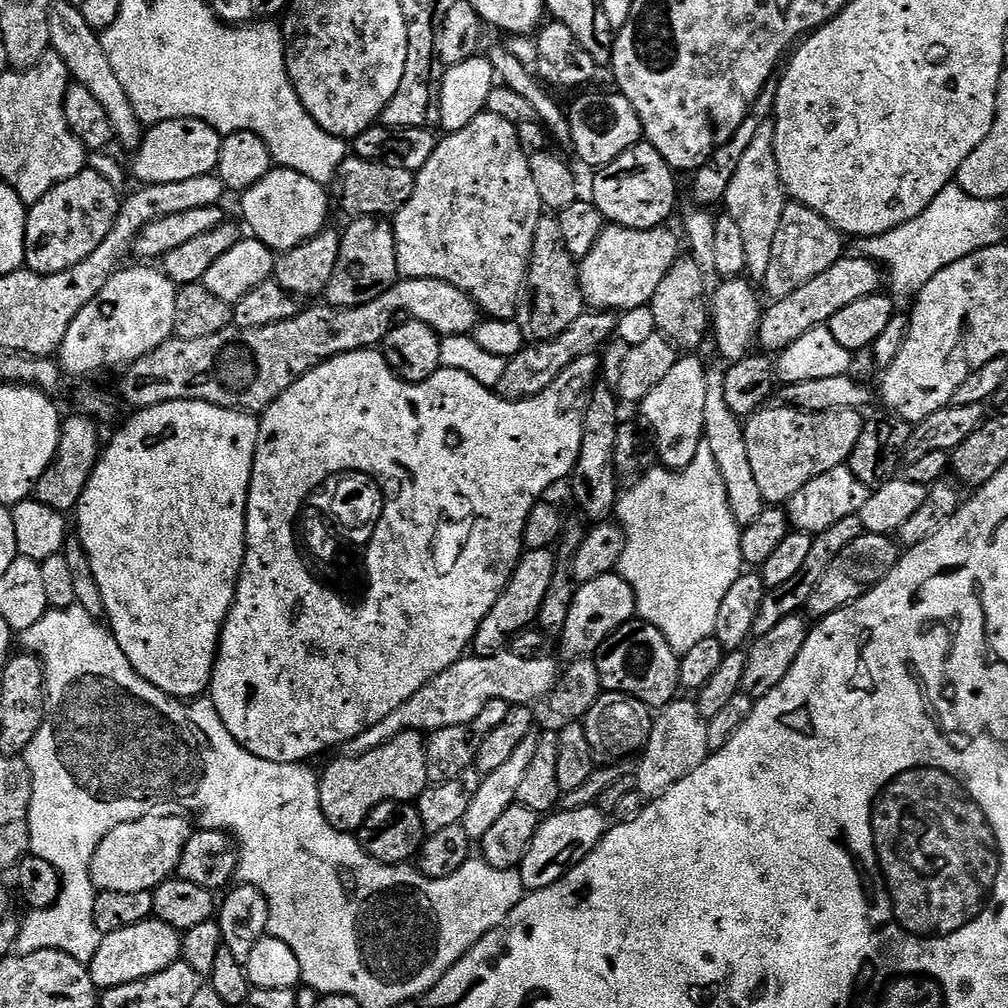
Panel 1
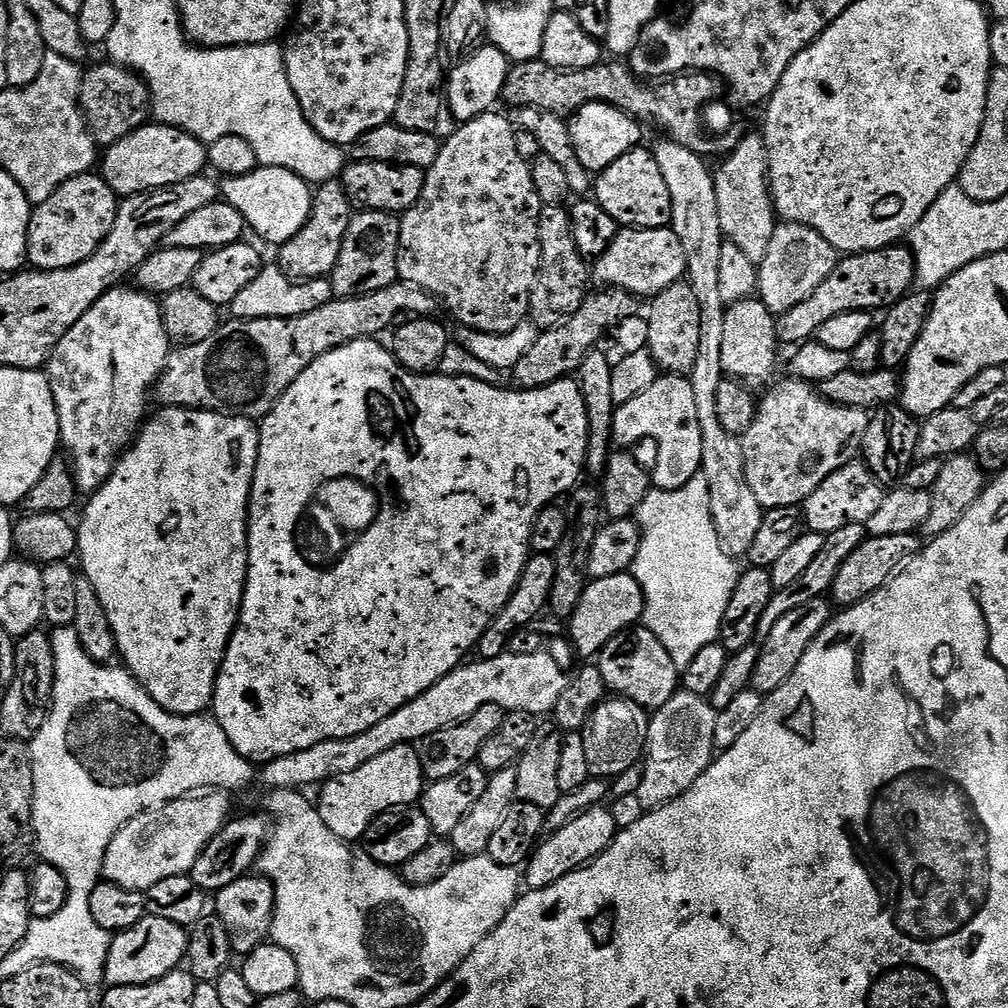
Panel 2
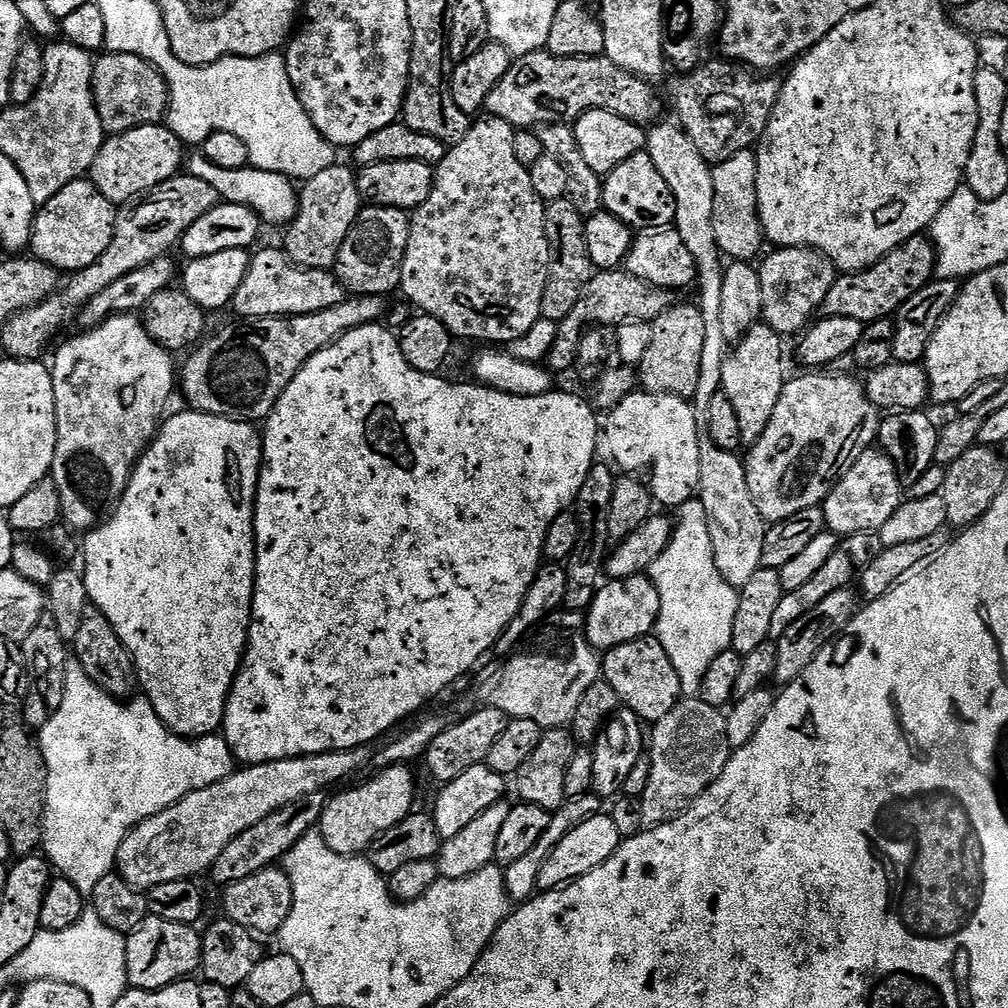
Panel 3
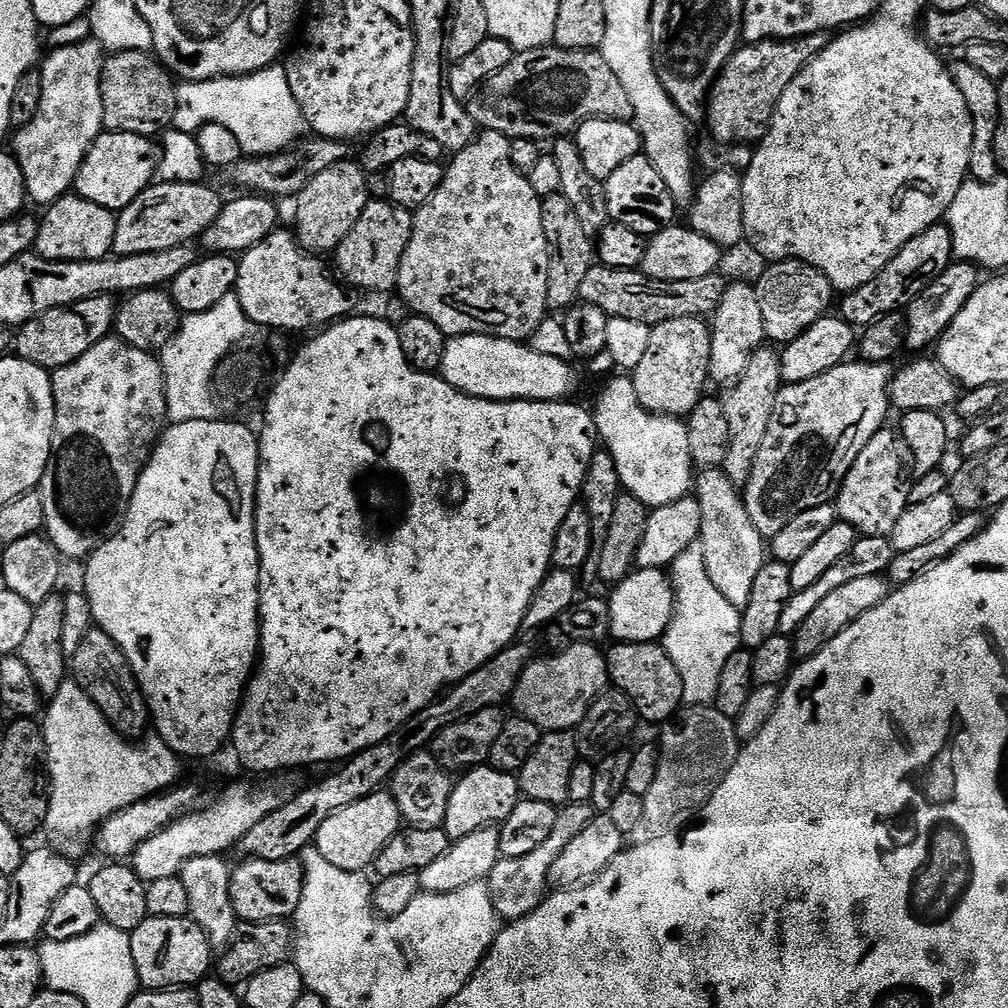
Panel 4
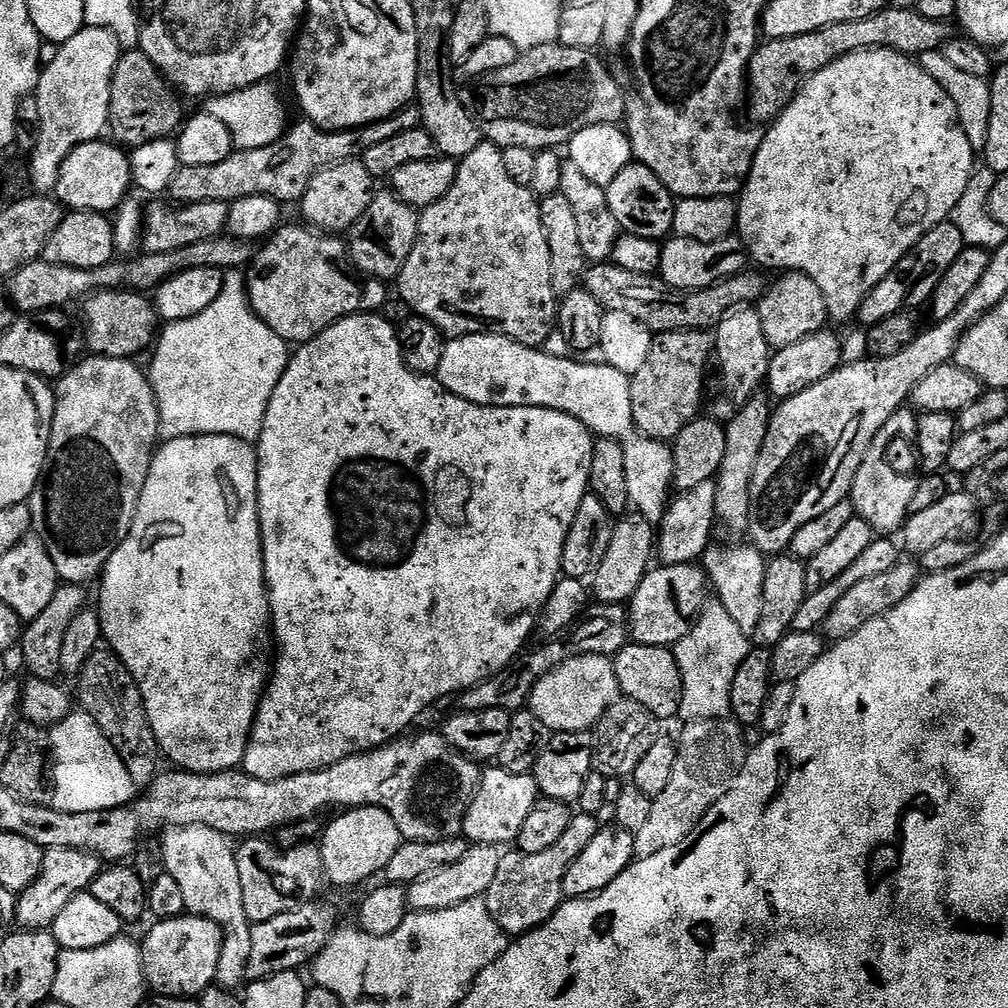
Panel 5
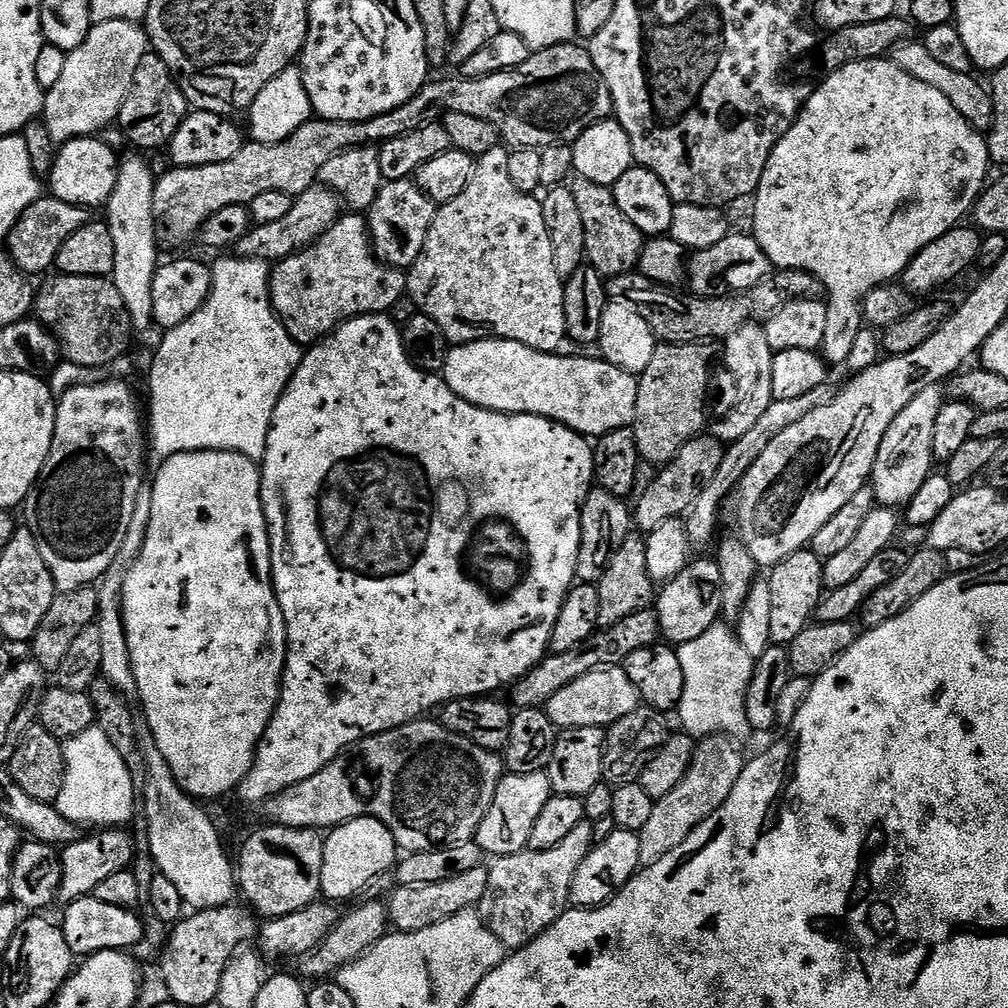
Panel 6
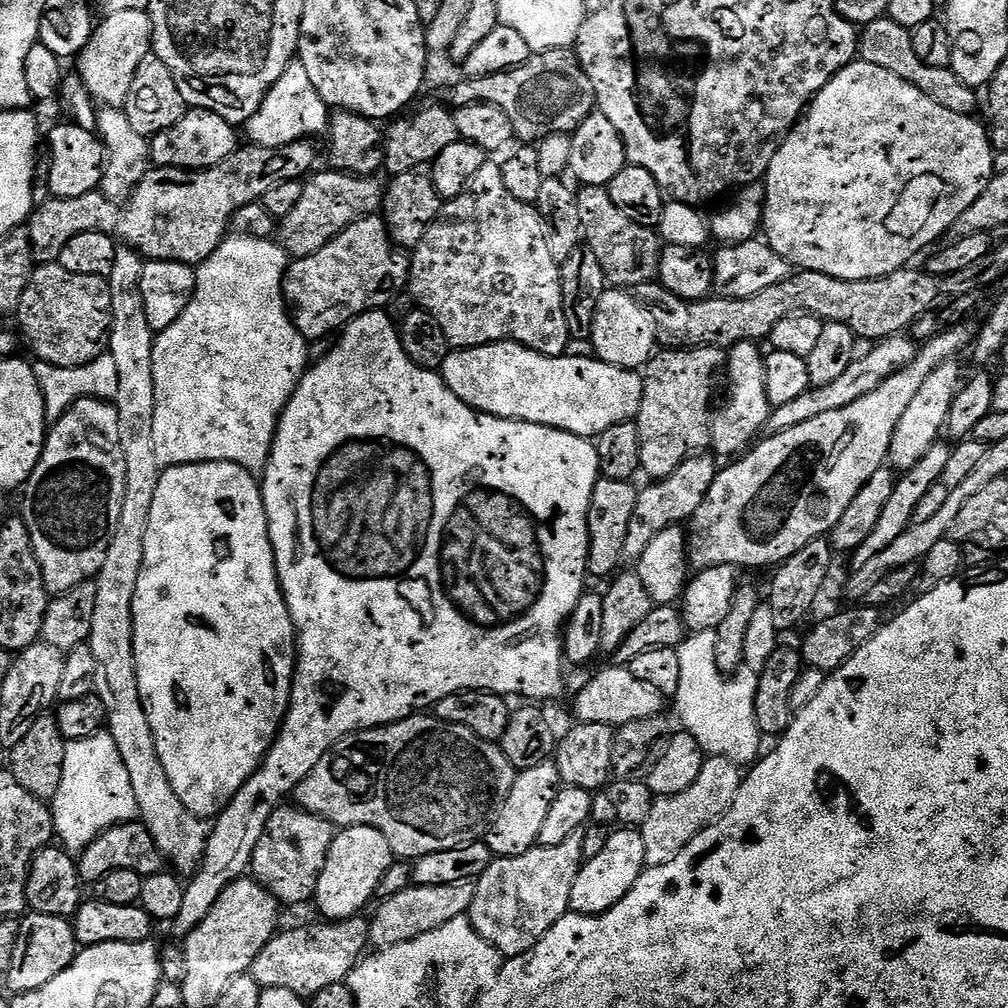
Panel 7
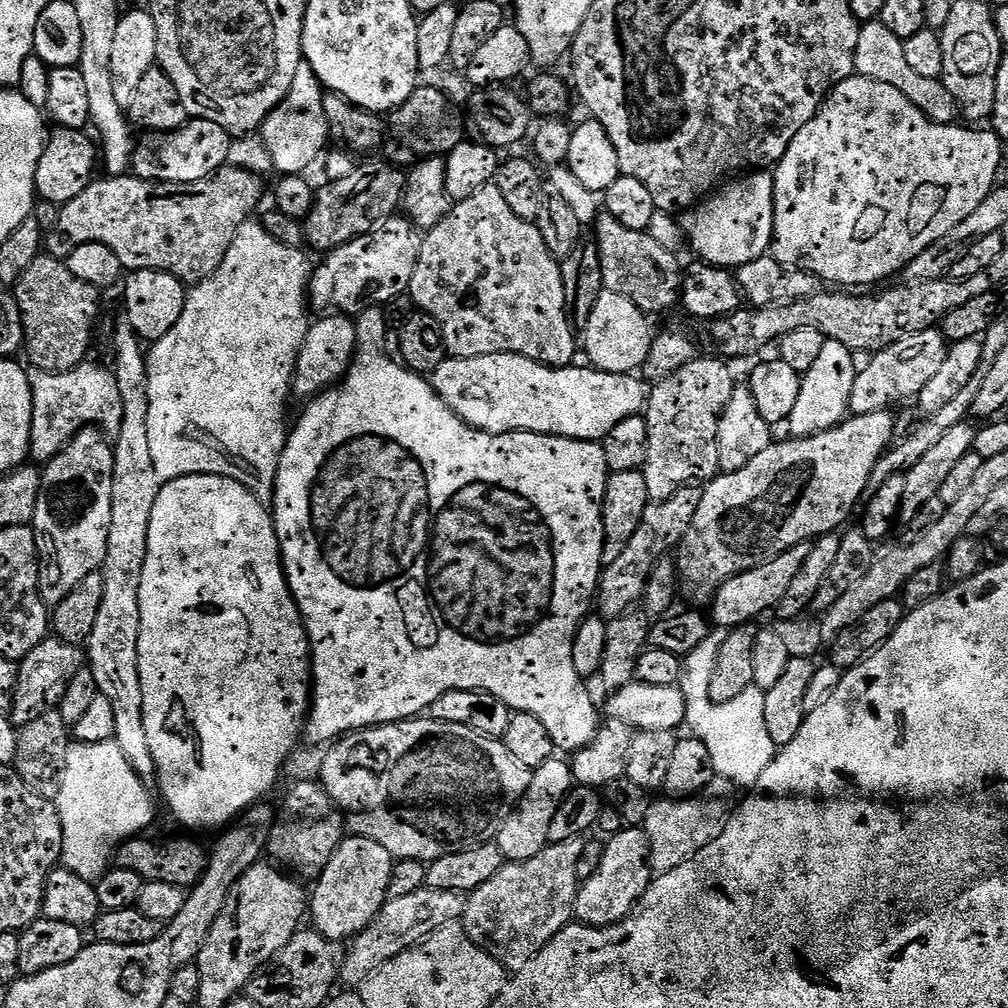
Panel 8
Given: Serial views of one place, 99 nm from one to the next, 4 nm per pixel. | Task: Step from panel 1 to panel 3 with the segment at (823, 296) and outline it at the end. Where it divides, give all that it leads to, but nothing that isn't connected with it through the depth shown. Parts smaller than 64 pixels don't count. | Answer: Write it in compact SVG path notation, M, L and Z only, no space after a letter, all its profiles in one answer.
M921 234L902 242L878 263L861 272L846 272L837 275L830 294L826 294L822 312L824 316L858 318L858 322L869 324L875 320L895 317L896 311L906 298L918 294L936 276L936 248L927 235Z

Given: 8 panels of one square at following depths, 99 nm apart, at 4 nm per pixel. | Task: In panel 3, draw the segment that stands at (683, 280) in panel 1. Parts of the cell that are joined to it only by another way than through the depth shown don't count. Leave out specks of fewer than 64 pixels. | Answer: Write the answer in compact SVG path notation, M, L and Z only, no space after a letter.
M677 302L667 308L658 319L651 321L652 333L650 334L650 350L638 365L638 380L649 392L662 392L671 396L685 398L695 397L698 390L698 373L702 371L702 345L706 339L706 325L702 323L702 314L695 303L683 304Z

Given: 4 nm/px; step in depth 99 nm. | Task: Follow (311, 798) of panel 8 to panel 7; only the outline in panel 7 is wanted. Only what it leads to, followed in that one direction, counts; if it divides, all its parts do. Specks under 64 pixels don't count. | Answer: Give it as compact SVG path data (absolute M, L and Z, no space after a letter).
M295 806L277 808L254 850L251 879L281 905L311 901L316 895L318 878L324 869L333 835L334 826L329 820L323 820L322 817Z

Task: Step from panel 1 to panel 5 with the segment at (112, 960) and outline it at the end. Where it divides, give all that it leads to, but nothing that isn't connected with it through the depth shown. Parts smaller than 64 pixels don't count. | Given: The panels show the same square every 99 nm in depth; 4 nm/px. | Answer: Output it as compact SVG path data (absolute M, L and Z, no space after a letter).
M185 914L173 920L162 920L153 923L153 928L142 939L142 955L147 981L157 989L157 993L165 996L196 998L200 993L216 984L218 974L218 958L222 954L222 930L214 922L204 916Z

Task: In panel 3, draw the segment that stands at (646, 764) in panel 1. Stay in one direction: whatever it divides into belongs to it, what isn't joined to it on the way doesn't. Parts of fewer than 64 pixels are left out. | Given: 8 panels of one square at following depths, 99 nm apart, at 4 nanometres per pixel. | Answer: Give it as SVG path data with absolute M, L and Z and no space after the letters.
M699 698L681 699L674 706L674 710L666 714L666 718L655 721L653 728L656 729L653 732L651 729L650 732L650 782L646 782L646 790L640 797L642 818L648 826L667 824L675 816L685 812L720 777L734 751L730 746L730 738L726 738L725 713Z

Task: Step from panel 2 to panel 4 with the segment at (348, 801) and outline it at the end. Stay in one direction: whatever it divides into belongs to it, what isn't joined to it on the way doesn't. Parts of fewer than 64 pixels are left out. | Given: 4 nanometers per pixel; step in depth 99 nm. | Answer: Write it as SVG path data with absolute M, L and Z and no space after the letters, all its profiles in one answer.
M381 790L362 798L362 802L354 802L354 806L346 806L330 814L330 818L322 822L322 830L318 830L314 846L322 858L338 866L338 870L364 872L375 865L378 854L382 854L390 838L394 838L401 828L402 817L398 802L392 797L391 791Z

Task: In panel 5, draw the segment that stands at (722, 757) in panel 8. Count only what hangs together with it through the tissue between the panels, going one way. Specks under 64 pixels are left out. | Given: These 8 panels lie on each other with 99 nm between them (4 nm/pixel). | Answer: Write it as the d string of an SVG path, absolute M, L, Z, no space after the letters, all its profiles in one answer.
M712 602L705 607L695 628L674 645L674 651L684 683L679 719L691 722L727 717L732 711L734 676L750 651L749 633L738 630L738 622L726 614L721 604Z

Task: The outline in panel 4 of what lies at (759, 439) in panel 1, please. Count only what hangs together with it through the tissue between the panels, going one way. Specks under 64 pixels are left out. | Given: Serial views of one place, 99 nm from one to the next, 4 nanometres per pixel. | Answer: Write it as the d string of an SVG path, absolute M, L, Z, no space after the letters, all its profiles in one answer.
M852 363L834 366L810 382L781 387L770 430L762 438L762 450L758 450L754 470L742 492L754 526L766 538L776 536L802 510L833 503L850 466L866 450L866 442L885 427L893 369L887 364Z

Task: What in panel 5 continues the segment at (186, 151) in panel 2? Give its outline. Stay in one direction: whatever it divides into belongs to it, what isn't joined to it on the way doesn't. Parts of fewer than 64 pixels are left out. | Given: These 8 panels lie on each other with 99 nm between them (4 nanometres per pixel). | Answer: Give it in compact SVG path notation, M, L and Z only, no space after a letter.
M103 139L86 142L75 148L64 163L54 195L69 209L112 214L129 195L128 187L134 184L129 153L115 143L104 143Z

